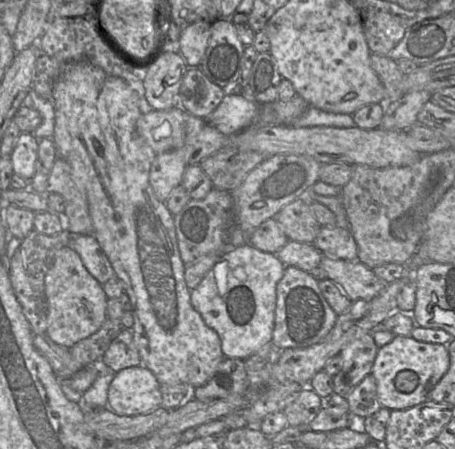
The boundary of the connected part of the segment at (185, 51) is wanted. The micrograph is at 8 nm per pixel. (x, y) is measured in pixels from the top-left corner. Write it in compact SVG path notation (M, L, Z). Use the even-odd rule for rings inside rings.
M196 21L181 27L180 54L189 67L198 67L205 55L212 23Z

